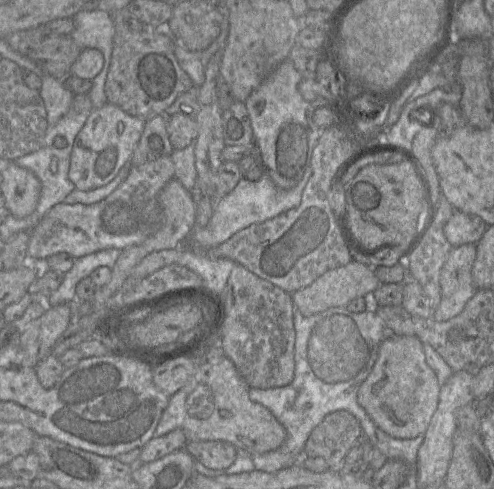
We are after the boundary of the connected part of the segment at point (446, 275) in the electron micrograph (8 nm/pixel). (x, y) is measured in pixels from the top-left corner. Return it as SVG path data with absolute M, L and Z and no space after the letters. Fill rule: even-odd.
M476 244L453 247L440 274L441 299L433 313L437 322L457 316L477 292L472 278Z

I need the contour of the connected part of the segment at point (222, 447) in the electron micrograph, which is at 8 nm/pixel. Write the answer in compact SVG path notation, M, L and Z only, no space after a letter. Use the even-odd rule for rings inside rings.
M226 441L187 442L185 449L194 460L214 470L226 470L237 457L236 446Z

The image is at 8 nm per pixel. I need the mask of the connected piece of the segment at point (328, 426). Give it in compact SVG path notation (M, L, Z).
M346 410L327 414L305 442L303 457L322 457L329 470L341 472L344 459L362 434L358 419Z

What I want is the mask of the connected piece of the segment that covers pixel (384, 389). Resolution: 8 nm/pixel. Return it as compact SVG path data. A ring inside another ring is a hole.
M389 335L379 347L377 360L361 384L357 400L382 431L394 438L412 439L425 434L438 406L440 388L435 372L426 363L423 343L415 336Z

